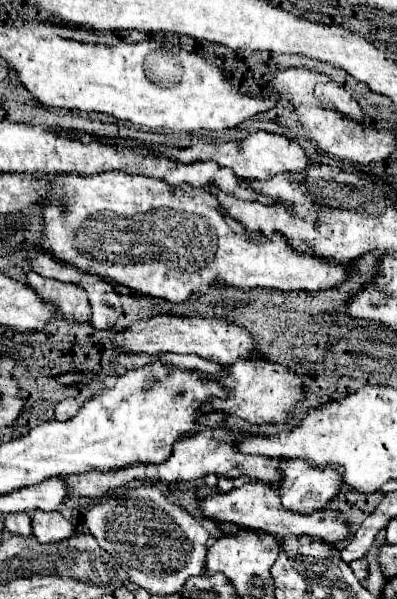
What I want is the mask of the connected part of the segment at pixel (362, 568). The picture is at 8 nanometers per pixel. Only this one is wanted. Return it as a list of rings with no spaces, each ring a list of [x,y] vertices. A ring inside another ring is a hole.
[[[358,558],[358,560],[354,560],[354,562],[350,564],[350,568],[352,568],[354,576],[356,576],[360,582],[364,582],[364,580],[368,578],[368,562],[366,562],[366,558]]]

